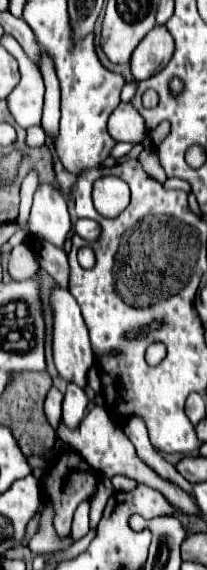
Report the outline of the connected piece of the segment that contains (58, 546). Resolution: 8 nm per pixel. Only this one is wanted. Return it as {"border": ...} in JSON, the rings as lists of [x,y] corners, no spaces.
{"border":[[[45,500],[47,504],[41,508],[41,514],[39,514],[39,528],[37,528],[37,534],[29,540],[29,548],[35,552],[35,554],[43,554],[43,552],[55,552],[55,550],[61,550],[68,548],[75,541],[71,536],[67,538],[61,538],[55,528],[53,528],[53,506],[49,504],[49,500]]]}

